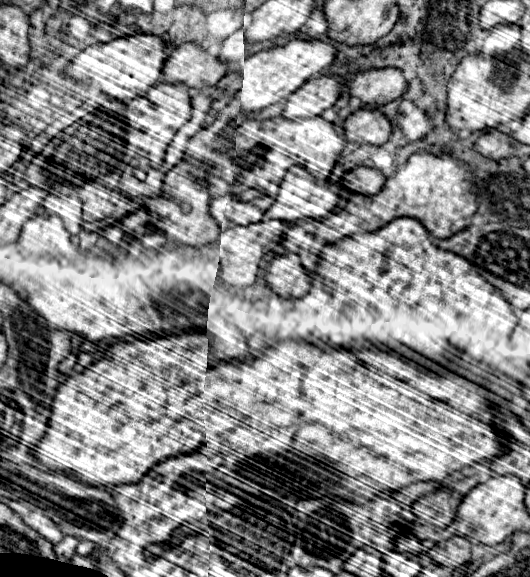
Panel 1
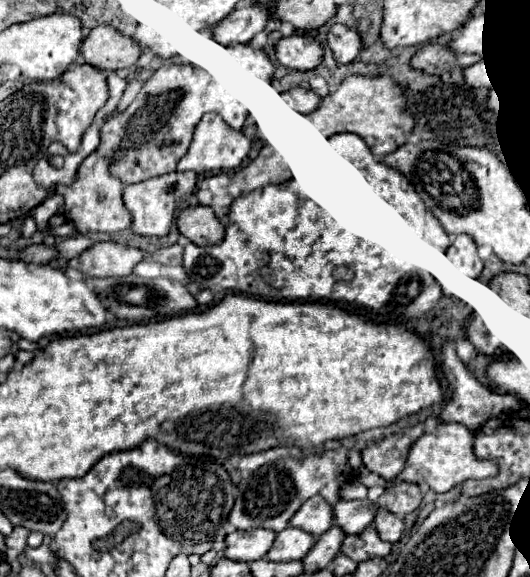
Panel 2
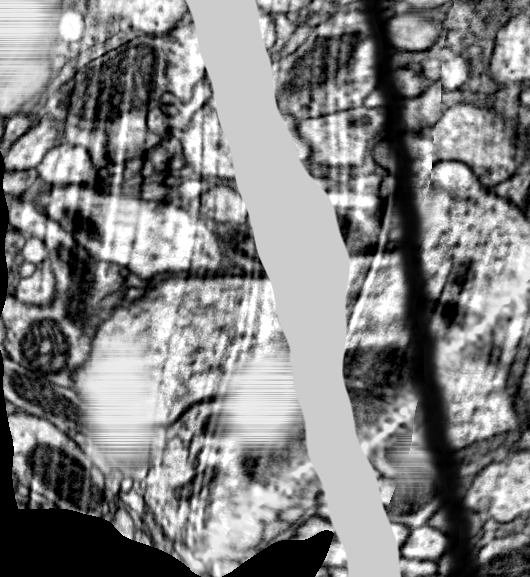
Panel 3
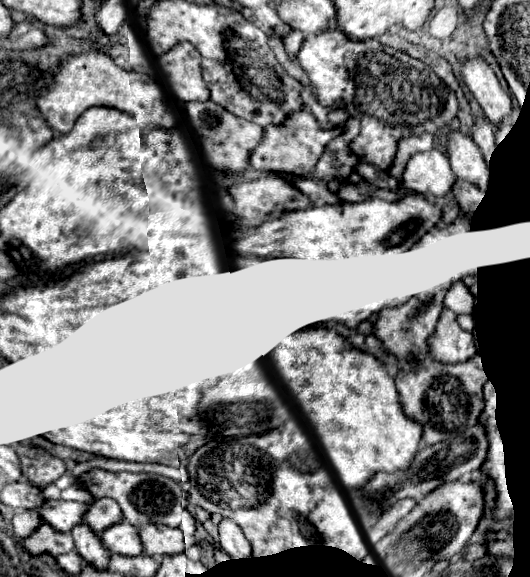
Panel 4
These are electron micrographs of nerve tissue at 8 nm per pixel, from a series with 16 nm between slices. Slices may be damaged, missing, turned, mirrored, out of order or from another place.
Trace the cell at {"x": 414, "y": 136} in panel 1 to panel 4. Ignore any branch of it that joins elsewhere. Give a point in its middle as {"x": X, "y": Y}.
{"x": 113, "y": 12}

